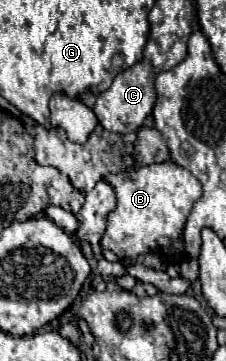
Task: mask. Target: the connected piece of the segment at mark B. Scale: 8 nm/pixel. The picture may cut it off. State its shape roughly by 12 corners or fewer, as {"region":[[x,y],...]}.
{"region":[[24,124],[34,158],[78,192],[116,192],[102,248],[146,254],[182,236],[200,182],[166,160],[138,166],[136,134],[84,144]]}

